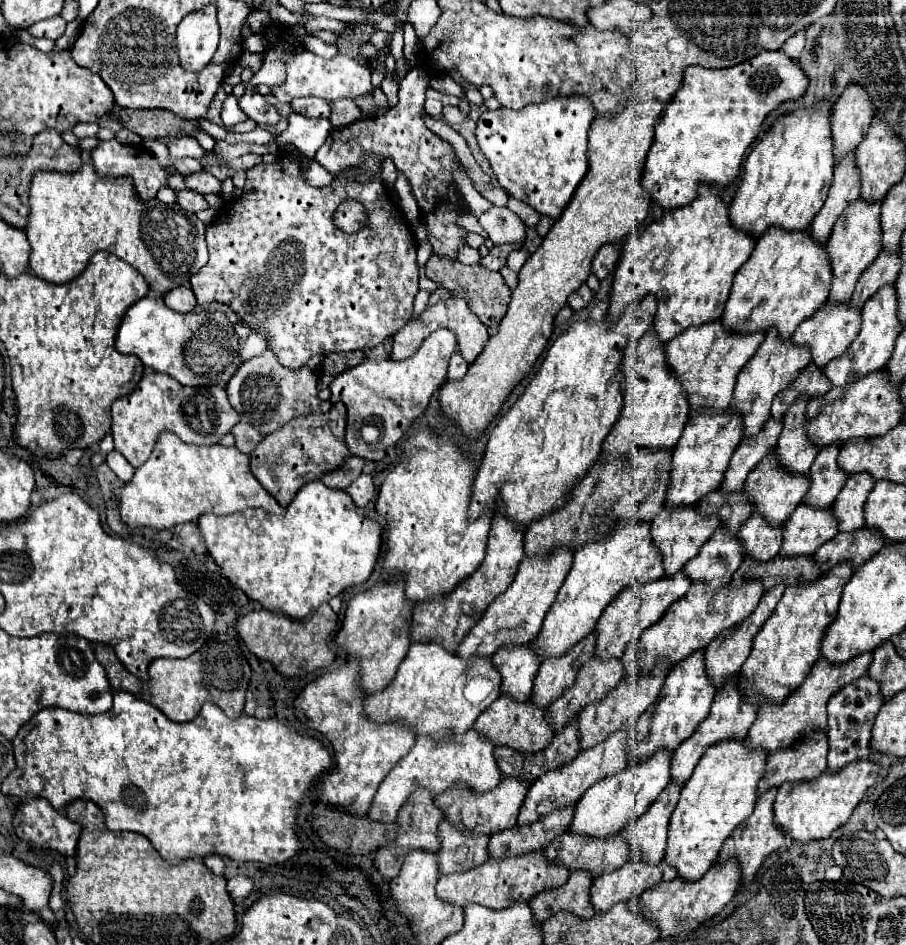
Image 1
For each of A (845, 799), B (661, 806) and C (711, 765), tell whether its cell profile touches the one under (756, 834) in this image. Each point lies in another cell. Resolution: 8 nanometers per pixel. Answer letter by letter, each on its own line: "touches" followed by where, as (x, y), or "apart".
A: touches (772, 816)
B: apart
C: touches (736, 826)

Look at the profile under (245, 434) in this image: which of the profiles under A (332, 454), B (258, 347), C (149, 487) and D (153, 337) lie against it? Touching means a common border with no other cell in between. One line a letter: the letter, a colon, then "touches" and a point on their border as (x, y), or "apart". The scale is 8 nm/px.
A: touches (256, 444)
B: apart
C: touches (241, 451)
D: apart

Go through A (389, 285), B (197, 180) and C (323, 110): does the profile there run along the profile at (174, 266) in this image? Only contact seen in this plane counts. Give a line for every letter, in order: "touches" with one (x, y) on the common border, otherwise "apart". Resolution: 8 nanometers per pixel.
A: touches (207, 256)
B: apart
C: apart

